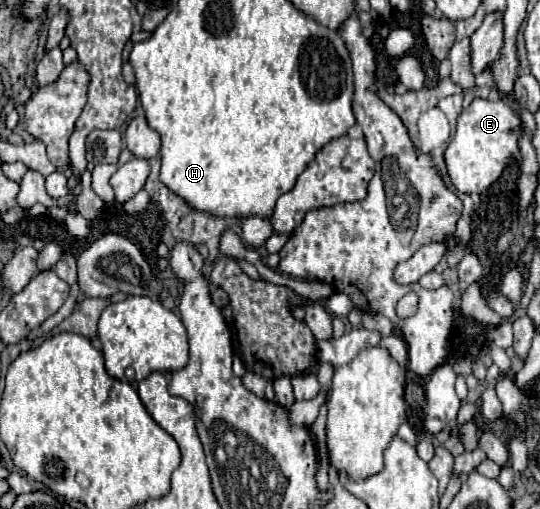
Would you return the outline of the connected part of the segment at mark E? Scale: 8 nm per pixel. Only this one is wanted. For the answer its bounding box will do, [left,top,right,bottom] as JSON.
[444,98,524,194]

